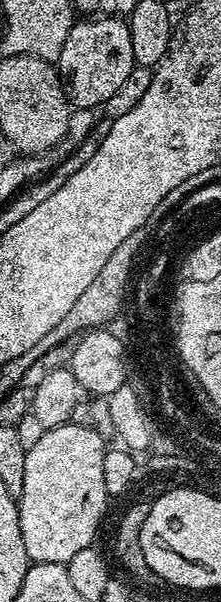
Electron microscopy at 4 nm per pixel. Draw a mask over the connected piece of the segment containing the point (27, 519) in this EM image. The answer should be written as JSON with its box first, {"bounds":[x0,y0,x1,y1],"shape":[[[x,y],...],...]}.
{"bounds":[17,424,108,563],"shape":[[[67,424],[46,430],[40,436],[36,448],[26,452],[24,460],[24,492],[17,499],[20,532],[24,536],[24,548],[27,559],[35,562],[66,563],[80,552],[80,548],[95,545],[98,525],[102,522],[102,513],[106,510],[108,495],[104,488],[104,468],[102,461],[108,449],[93,426]]]}

